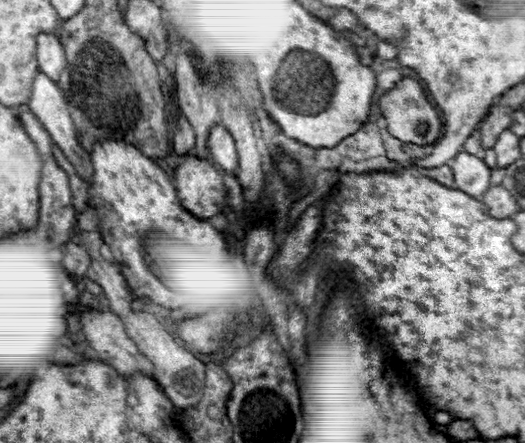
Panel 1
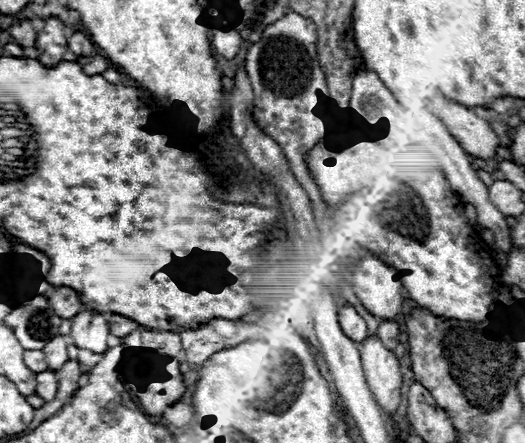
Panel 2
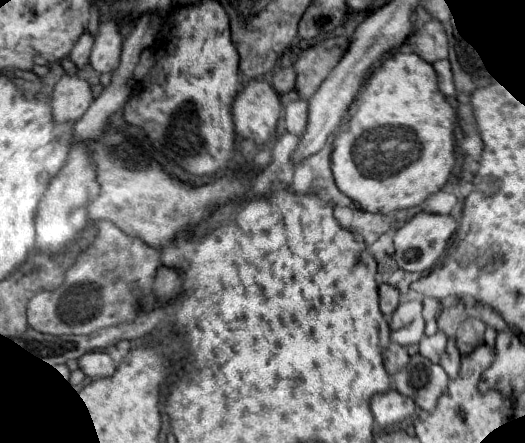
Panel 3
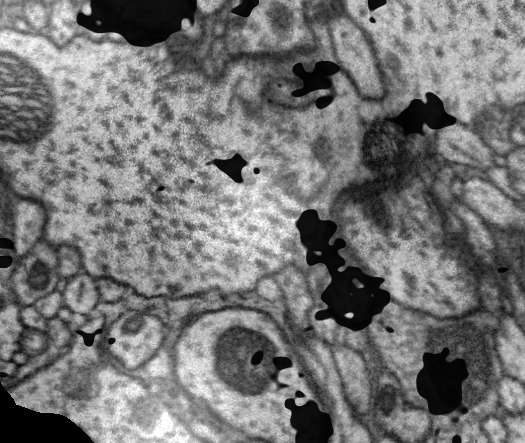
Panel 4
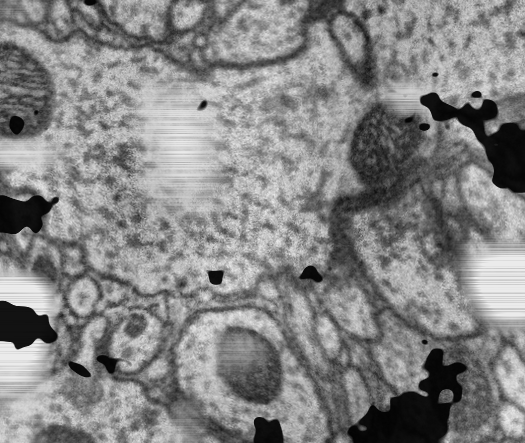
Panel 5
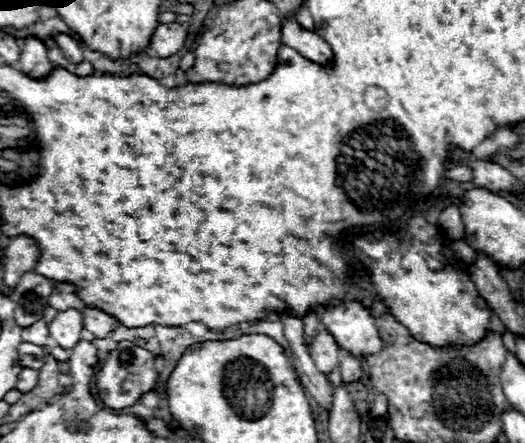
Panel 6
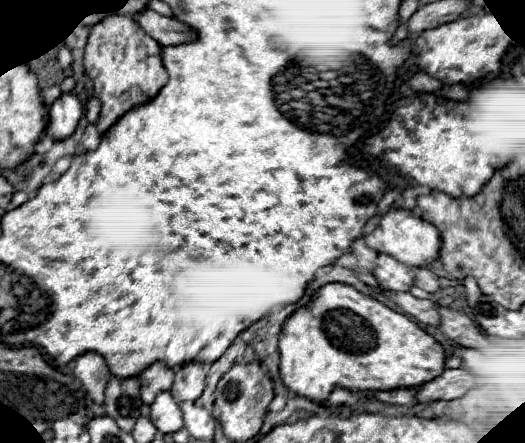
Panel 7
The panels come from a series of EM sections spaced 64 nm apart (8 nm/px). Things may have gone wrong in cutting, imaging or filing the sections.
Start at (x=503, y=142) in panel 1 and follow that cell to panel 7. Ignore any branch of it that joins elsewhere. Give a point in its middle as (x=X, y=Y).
(x=144, y=429)

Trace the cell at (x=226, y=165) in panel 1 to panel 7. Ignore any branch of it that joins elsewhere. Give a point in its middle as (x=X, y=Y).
(x=397, y=278)

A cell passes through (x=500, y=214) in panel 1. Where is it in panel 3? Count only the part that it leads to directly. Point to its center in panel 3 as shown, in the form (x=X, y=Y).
(x=396, y=357)

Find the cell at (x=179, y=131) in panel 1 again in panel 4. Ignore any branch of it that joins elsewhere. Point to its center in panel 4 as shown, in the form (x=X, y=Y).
(x=357, y=339)

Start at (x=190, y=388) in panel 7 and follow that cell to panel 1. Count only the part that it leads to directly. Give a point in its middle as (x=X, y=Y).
(x=444, y=175)

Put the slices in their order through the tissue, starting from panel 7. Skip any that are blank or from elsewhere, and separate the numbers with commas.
7, 6, 5, 4, 3, 2, 1

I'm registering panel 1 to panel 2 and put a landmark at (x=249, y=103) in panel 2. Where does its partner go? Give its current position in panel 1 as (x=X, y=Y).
(x=300, y=387)

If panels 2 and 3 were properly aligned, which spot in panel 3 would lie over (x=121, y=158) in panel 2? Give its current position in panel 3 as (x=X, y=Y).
(x=248, y=390)

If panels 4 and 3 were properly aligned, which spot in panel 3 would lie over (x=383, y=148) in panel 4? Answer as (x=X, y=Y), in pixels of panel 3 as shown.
(x=129, y=155)

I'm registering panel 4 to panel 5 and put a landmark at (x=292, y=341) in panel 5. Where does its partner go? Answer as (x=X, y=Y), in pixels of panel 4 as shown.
(x=289, y=337)

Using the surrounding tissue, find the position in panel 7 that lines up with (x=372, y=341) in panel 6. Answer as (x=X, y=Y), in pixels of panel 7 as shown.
(x=423, y=235)

